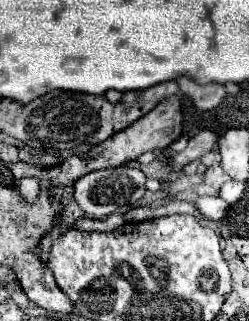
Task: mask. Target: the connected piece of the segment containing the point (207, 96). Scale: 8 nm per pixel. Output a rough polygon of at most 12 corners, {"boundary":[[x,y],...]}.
{"boundary":[[179,78],[181,92],[203,112],[223,102],[225,86]]}

